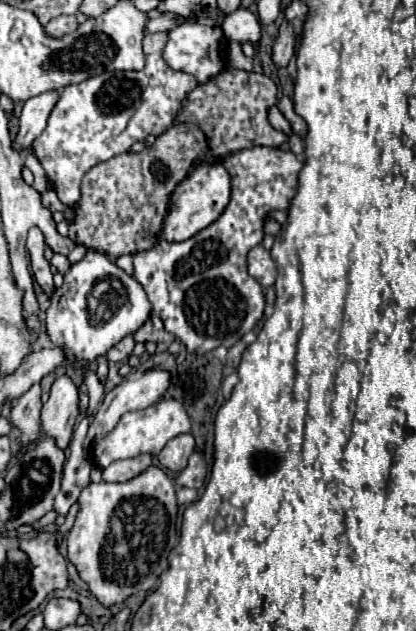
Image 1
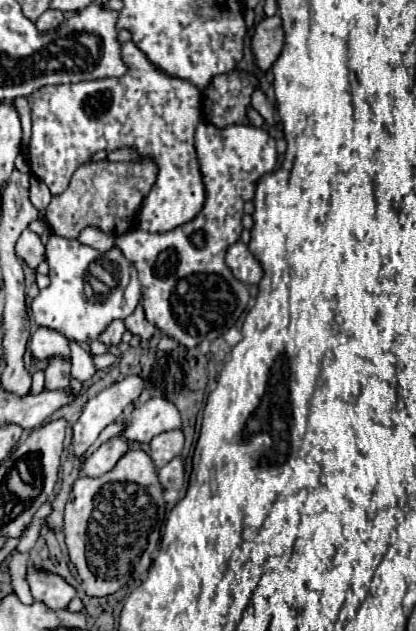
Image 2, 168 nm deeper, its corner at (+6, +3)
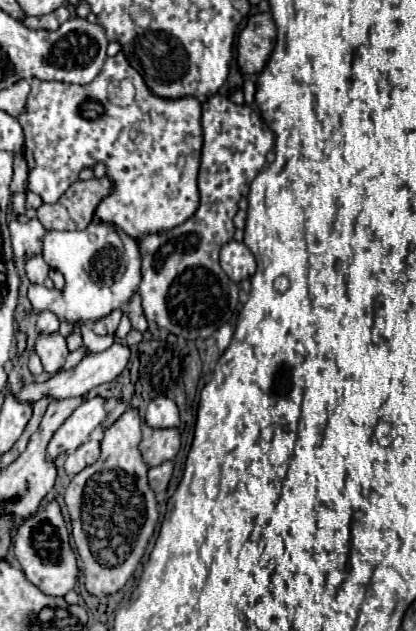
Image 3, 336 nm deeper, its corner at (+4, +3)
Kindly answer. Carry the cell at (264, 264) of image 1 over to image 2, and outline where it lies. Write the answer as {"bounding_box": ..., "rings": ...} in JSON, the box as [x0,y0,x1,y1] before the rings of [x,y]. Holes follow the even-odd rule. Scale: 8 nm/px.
{"bounding_box":[226,241,264,285],"rings":[[[242,241],[234,243],[228,249],[228,253],[226,253],[226,265],[234,273],[234,277],[240,279],[240,281],[244,281],[246,285],[260,283],[260,279],[264,277],[264,269],[262,269],[260,261],[250,253],[250,249]]]}

